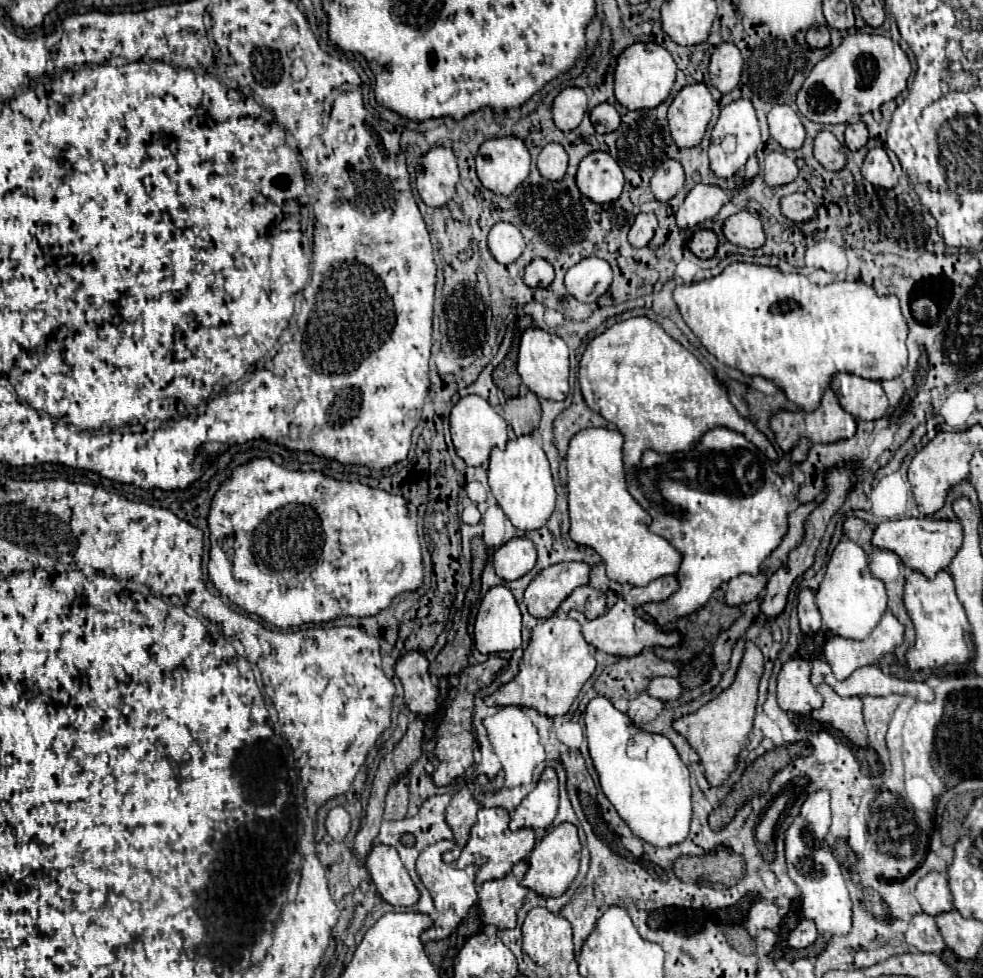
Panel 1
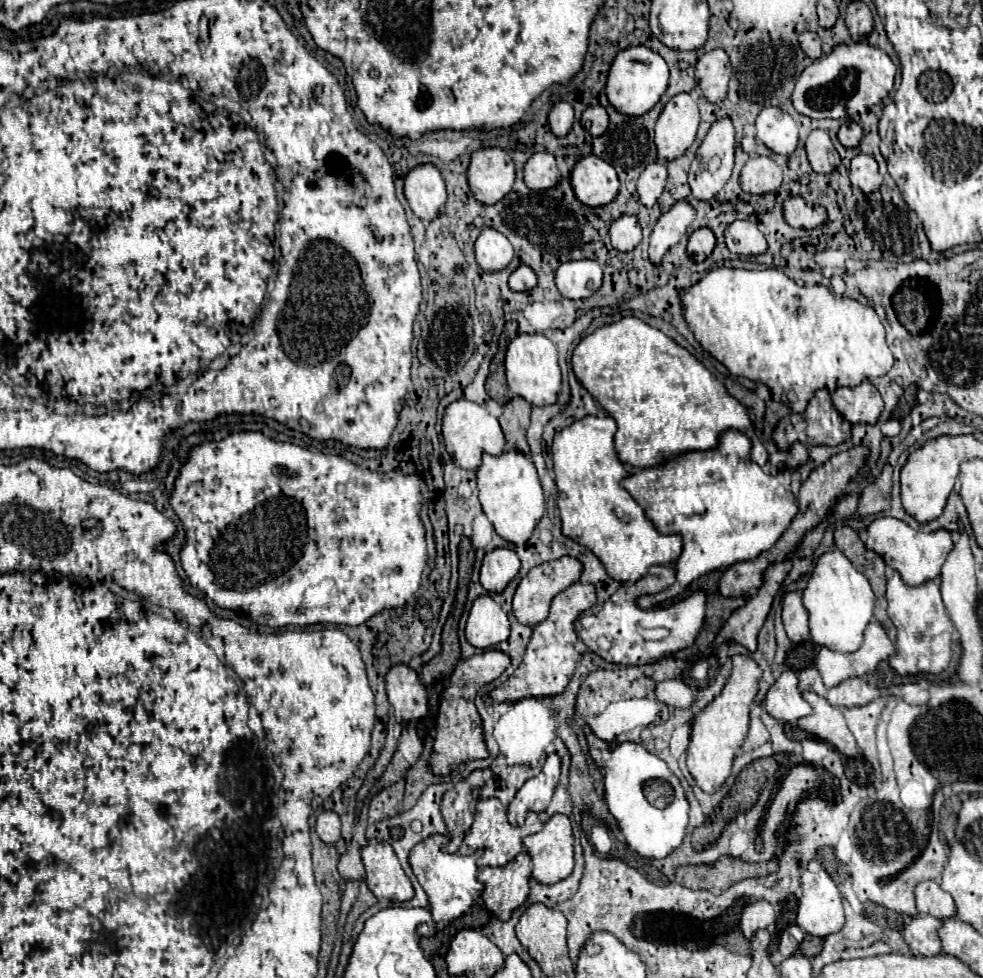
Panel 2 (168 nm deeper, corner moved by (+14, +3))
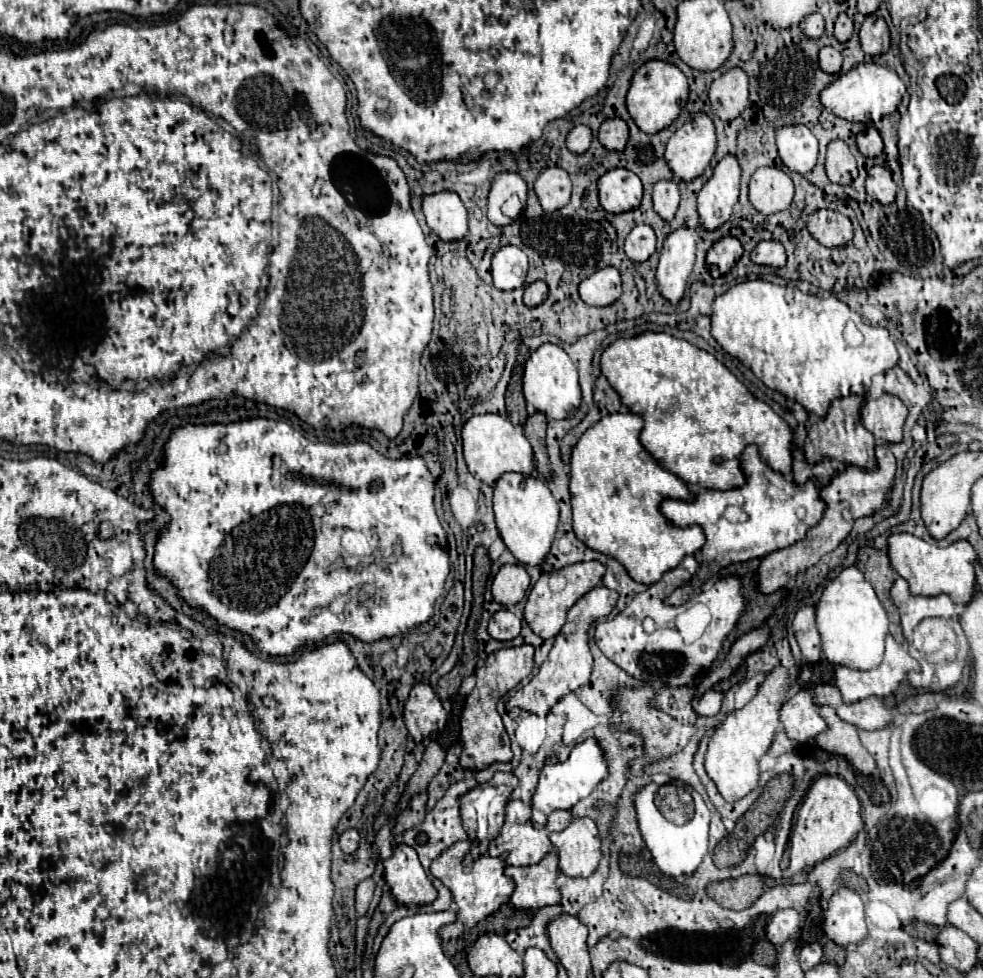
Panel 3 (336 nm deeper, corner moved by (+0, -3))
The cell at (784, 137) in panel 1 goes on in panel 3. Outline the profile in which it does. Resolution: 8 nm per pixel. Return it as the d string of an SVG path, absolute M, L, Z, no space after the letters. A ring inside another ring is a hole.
M806 125L782 127L776 135L778 155L782 163L800 175L814 169L818 159L818 139Z

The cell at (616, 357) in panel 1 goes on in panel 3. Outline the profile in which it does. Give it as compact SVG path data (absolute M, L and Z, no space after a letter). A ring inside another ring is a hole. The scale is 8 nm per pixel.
M642 333L632 339L614 341L602 353L602 373L618 391L622 403L632 413L642 415L644 429L640 441L646 451L686 483L720 491L742 487L744 473L740 469L740 455L750 443L758 447L762 461L776 473L788 475L792 471L792 429L788 423L776 415L770 405L758 401L748 387L708 351L702 351L668 333Z

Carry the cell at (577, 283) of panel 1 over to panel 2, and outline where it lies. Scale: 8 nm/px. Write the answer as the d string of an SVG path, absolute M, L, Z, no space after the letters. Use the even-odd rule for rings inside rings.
M580 259L556 269L556 287L566 299L586 299L602 285L602 269L596 261Z

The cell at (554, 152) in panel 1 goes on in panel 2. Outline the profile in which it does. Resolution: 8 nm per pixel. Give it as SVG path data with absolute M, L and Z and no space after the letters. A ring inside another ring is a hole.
M546 151L534 153L524 165L524 181L534 191L554 187L558 183L558 177L560 177L560 173L558 173L554 155L550 155Z

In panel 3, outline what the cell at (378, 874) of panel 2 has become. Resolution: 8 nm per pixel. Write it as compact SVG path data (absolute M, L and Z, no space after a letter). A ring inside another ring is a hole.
M396 845L392 857L384 861L384 879L400 905L428 905L438 895L418 861L418 853L408 845Z

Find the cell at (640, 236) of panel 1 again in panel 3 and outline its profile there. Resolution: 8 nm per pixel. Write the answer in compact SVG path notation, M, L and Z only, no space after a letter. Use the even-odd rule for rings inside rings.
M636 225L624 243L624 251L630 261L642 263L656 251L656 235L650 225Z

